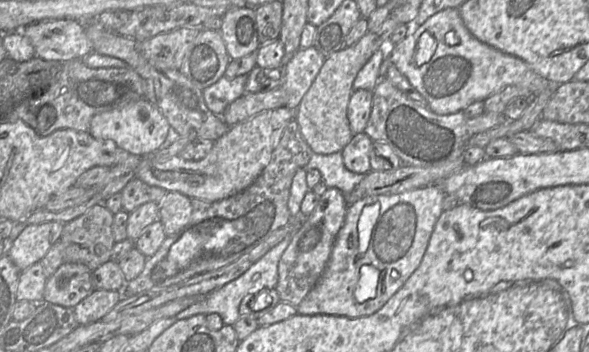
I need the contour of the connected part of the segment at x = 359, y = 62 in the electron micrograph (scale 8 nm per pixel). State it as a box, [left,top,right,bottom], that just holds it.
[295,16,399,155]

